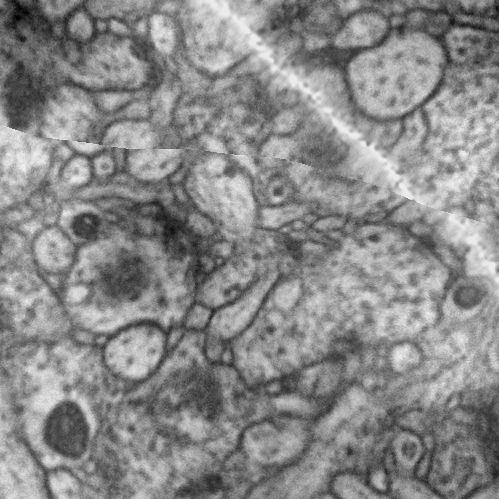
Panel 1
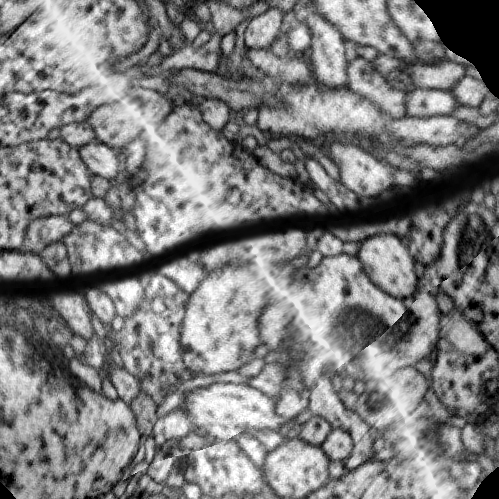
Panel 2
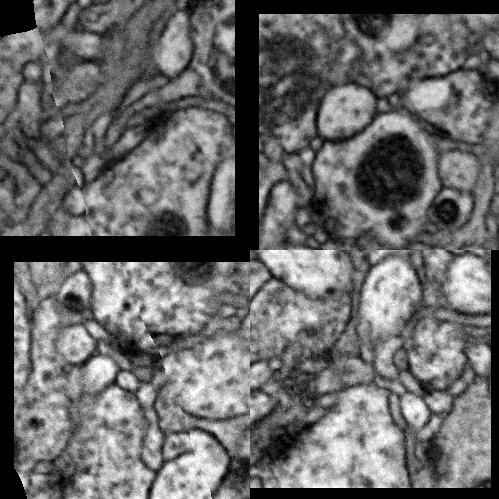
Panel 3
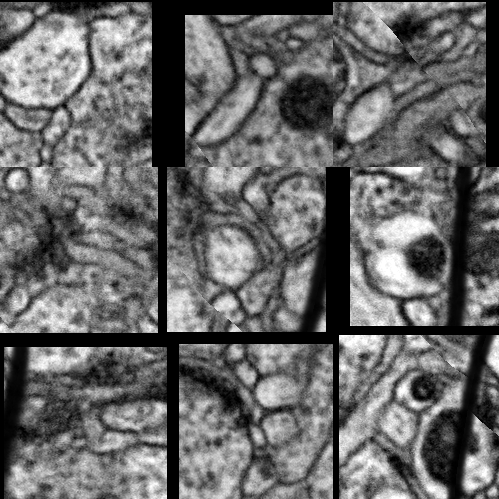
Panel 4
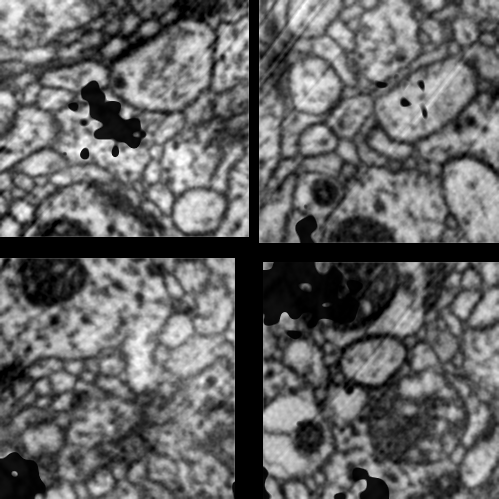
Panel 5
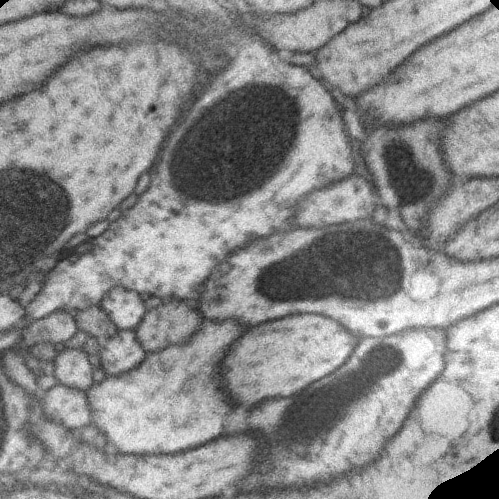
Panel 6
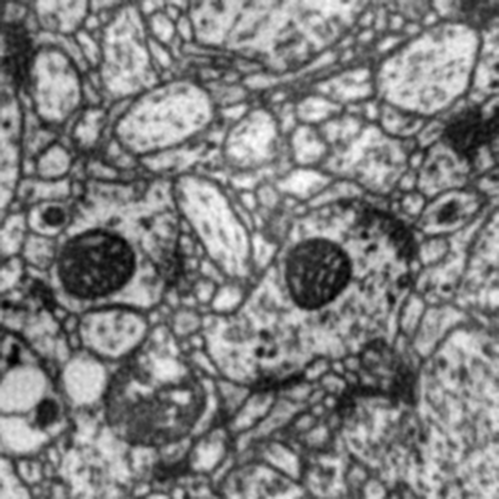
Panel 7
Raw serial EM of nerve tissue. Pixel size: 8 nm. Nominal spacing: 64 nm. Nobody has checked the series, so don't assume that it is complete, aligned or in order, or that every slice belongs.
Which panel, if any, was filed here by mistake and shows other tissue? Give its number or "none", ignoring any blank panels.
6

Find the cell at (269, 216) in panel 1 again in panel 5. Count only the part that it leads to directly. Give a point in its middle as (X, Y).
(45, 162)

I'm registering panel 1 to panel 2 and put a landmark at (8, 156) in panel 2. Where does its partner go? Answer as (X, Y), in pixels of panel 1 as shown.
(483, 154)

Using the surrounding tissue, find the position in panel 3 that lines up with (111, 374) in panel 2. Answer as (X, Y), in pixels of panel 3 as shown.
(313, 392)

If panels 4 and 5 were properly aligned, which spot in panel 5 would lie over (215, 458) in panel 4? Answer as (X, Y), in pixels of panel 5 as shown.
(129, 304)

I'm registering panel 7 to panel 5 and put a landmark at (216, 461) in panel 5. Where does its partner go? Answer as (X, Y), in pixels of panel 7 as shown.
(479, 464)

